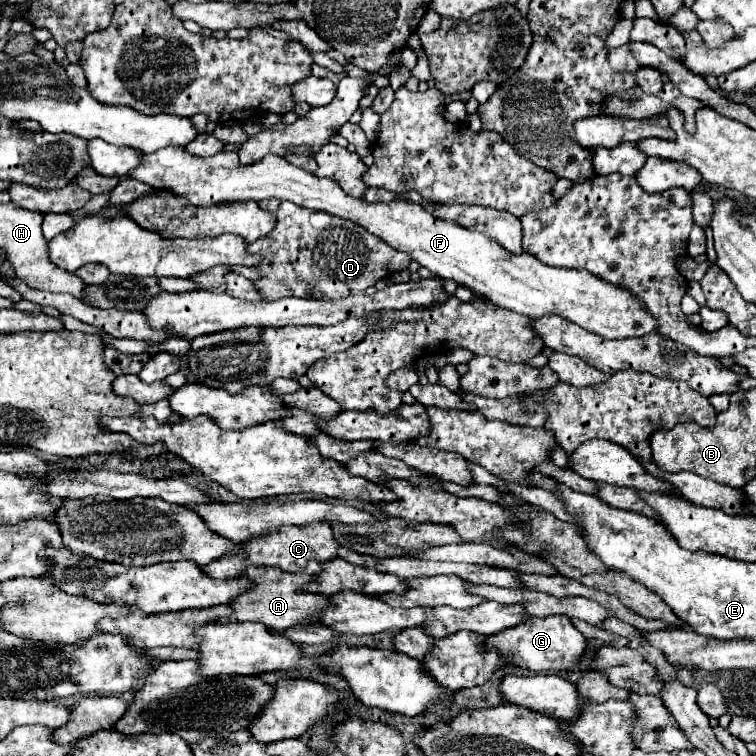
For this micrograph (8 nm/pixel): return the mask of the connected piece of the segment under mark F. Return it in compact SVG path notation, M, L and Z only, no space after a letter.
M164 148L154 154L144 154L142 164L130 172L132 178L150 184L158 190L170 190L184 196L194 206L212 206L218 202L238 200L290 200L310 210L322 210L338 218L348 218L364 226L370 234L378 236L392 248L408 252L412 260L428 268L434 276L444 280L456 280L476 294L486 296L500 308L508 308L516 314L530 318L558 314L574 324L580 324L588 332L604 338L632 338L656 332L656 320L644 310L636 296L626 288L608 284L598 276L574 268L552 268L540 264L528 252L510 254L494 240L488 240L476 230L458 226L456 222L438 220L426 212L420 204L410 200L396 200L388 204L370 204L362 198L348 196L334 180L318 178L302 168L292 166L288 160L268 154L256 164L240 164L236 152L222 150L210 158L196 158L184 148Z

